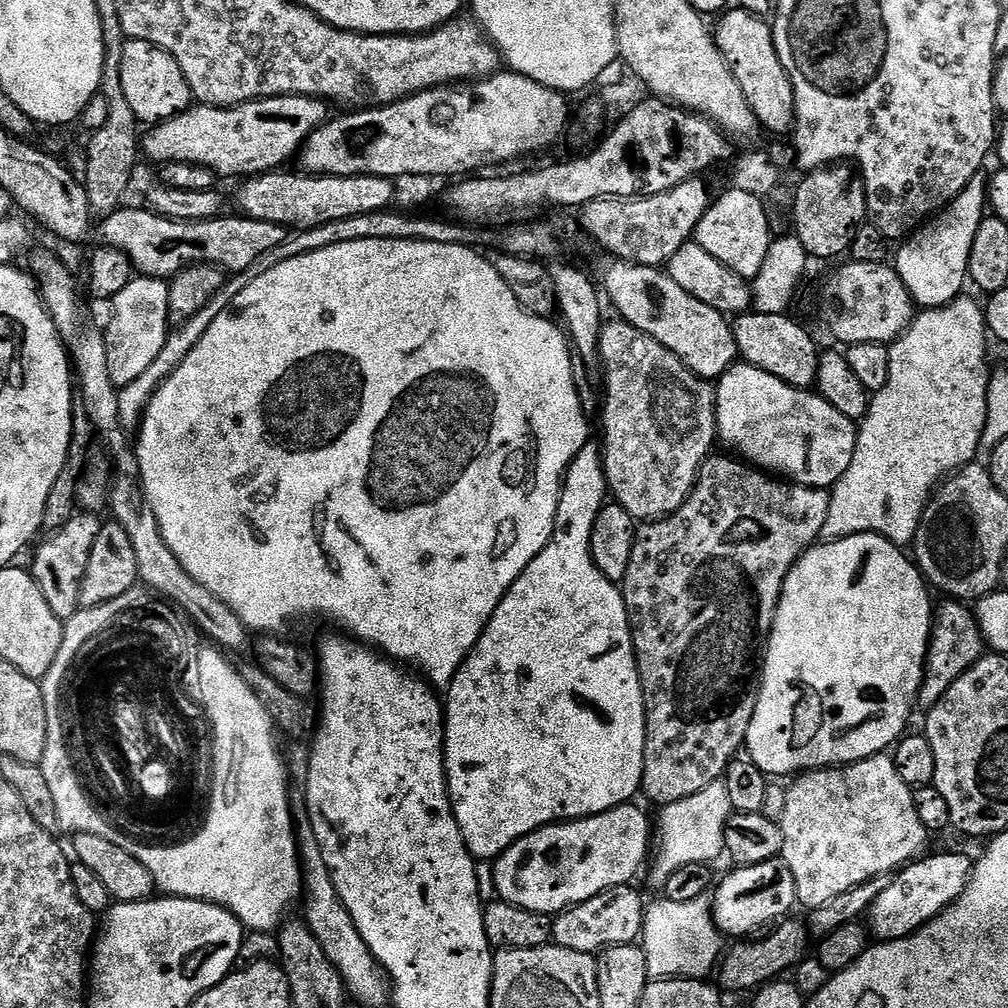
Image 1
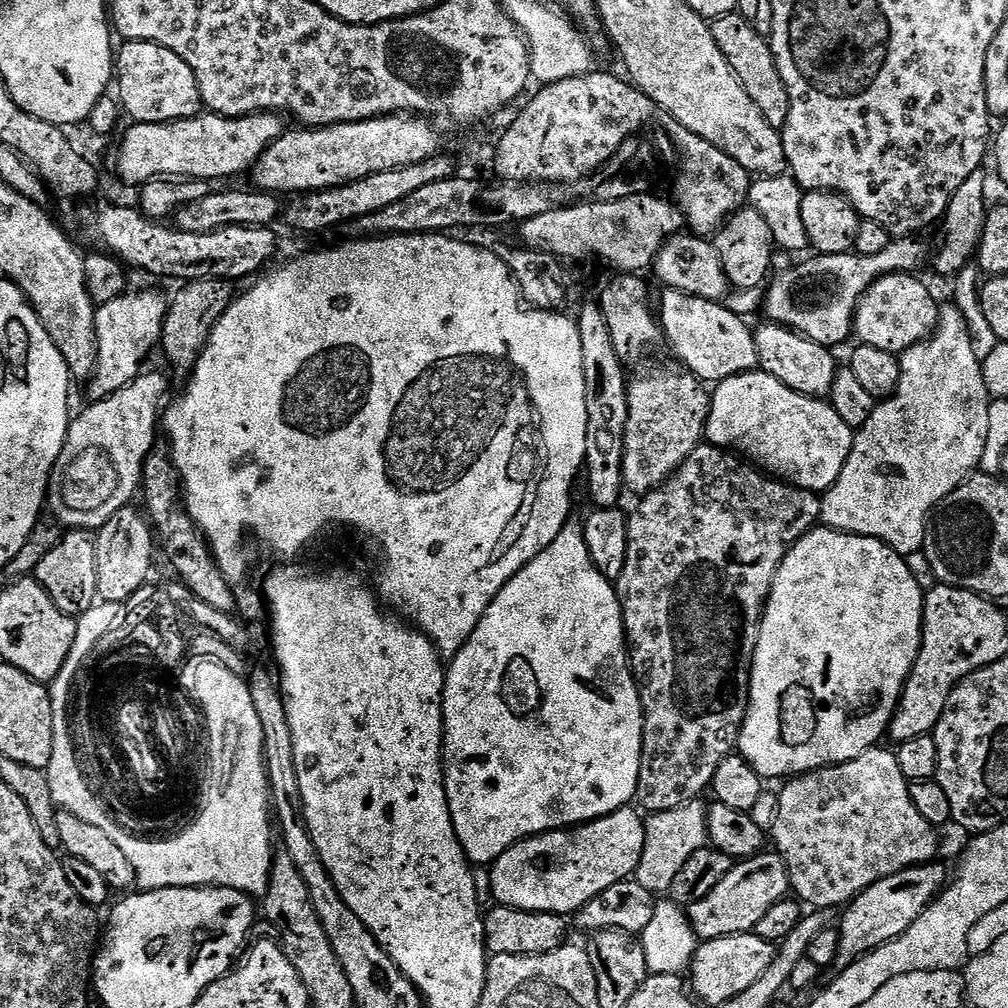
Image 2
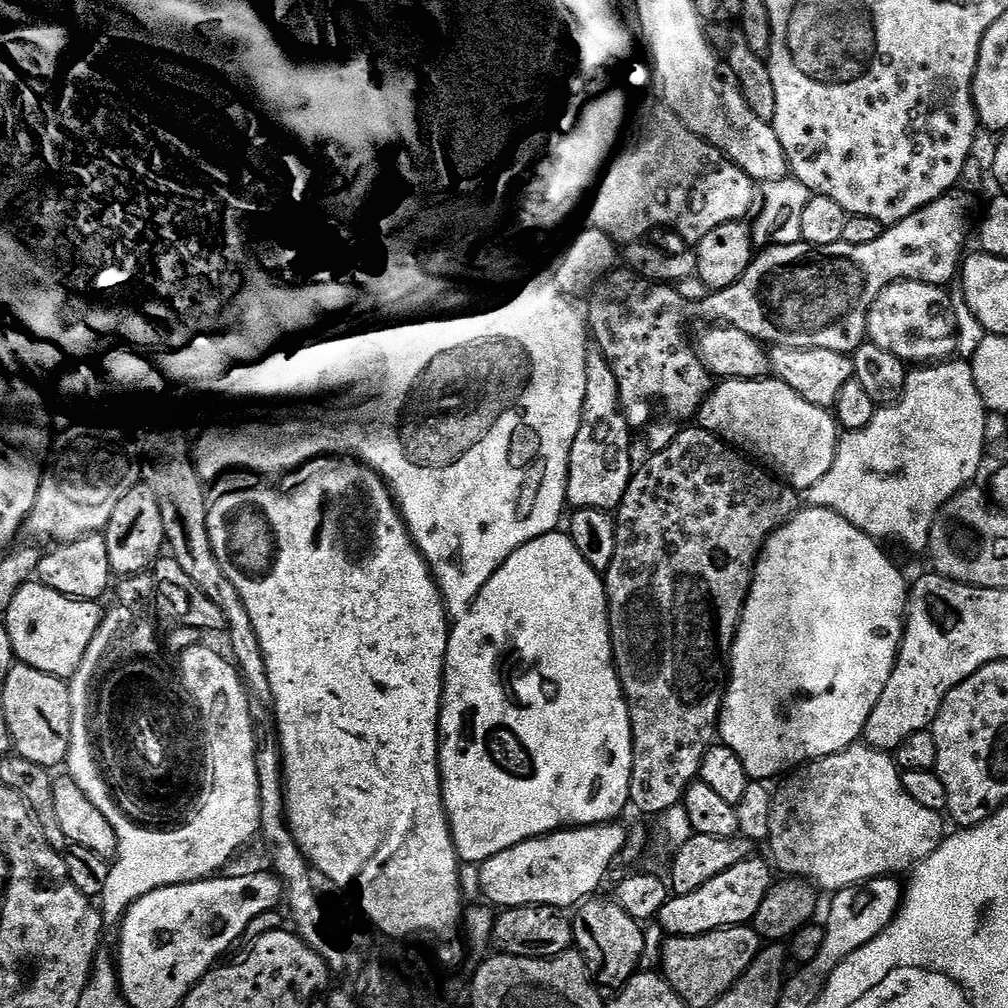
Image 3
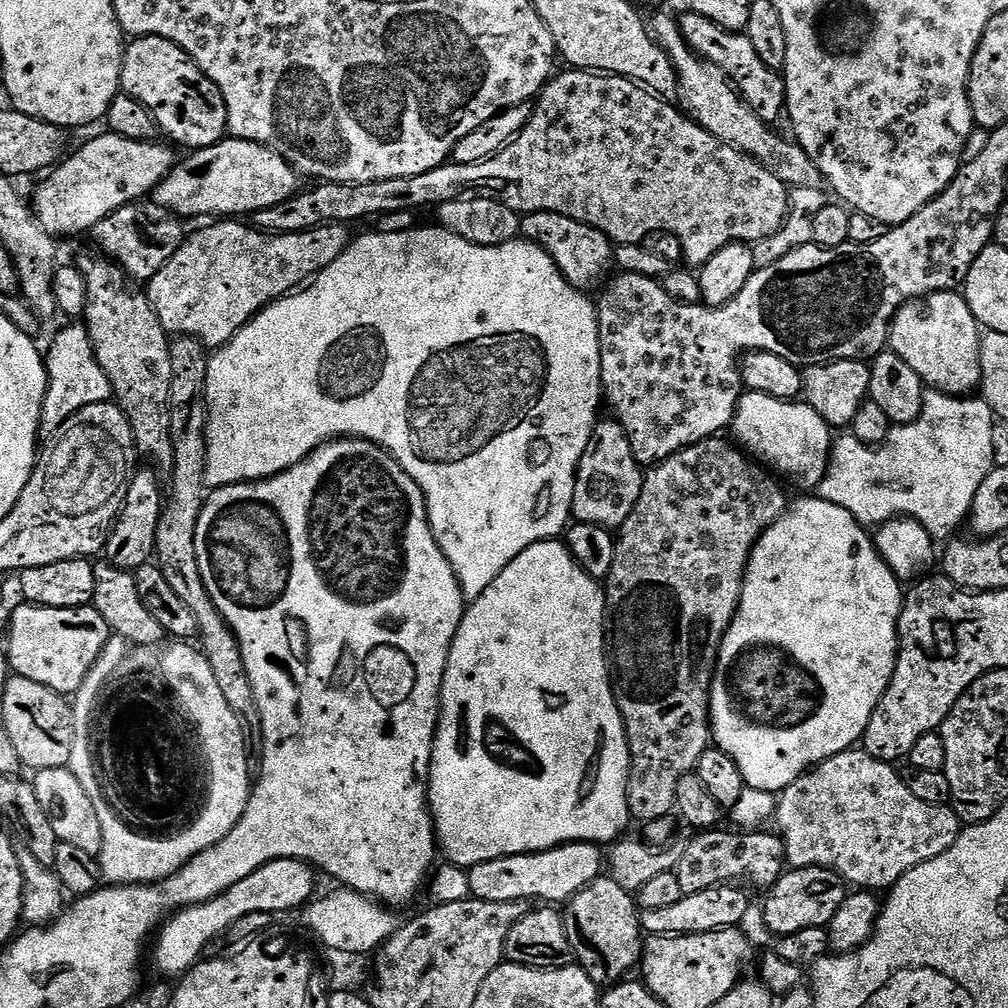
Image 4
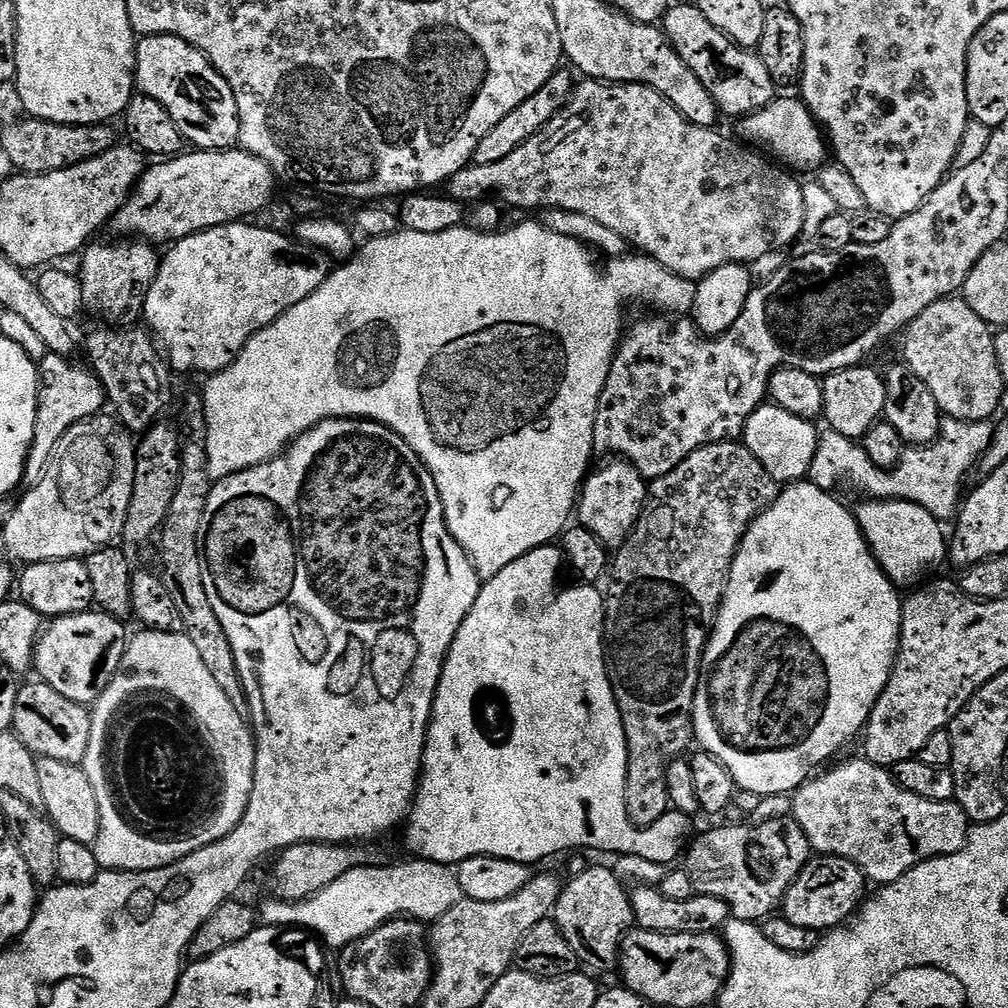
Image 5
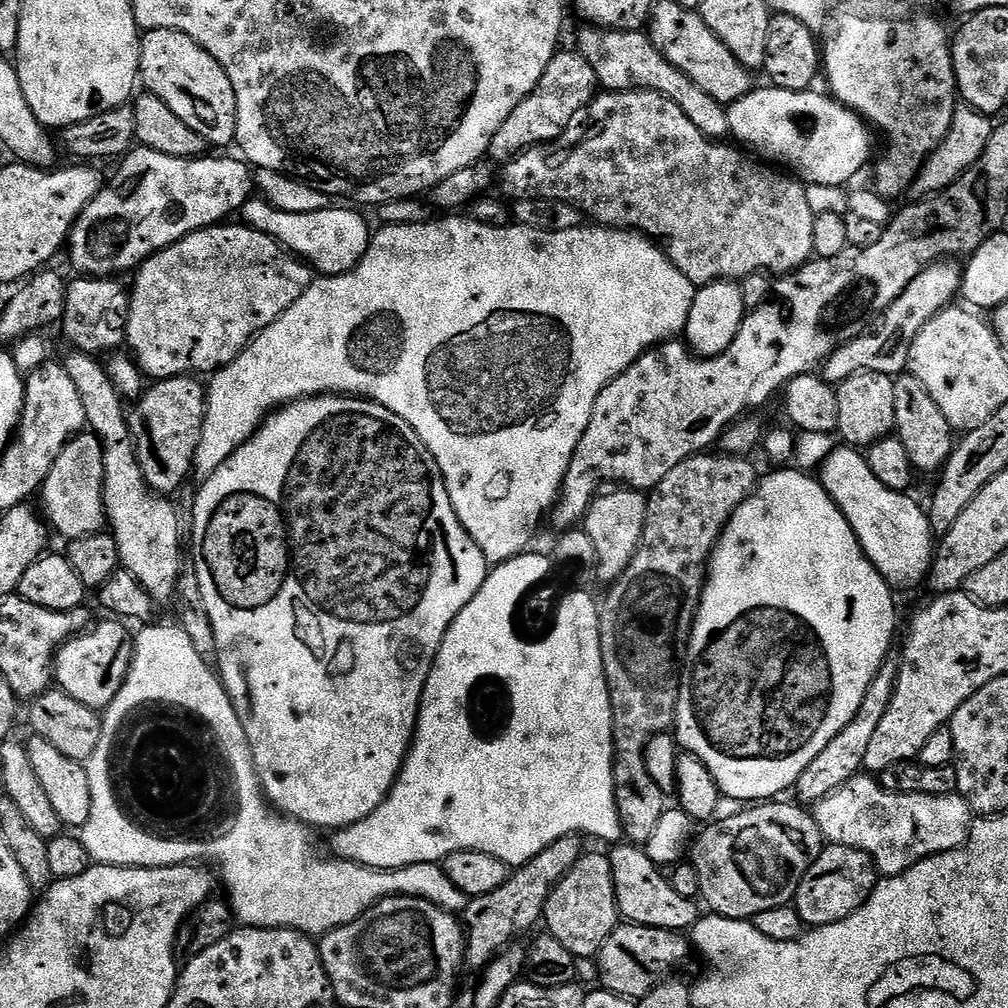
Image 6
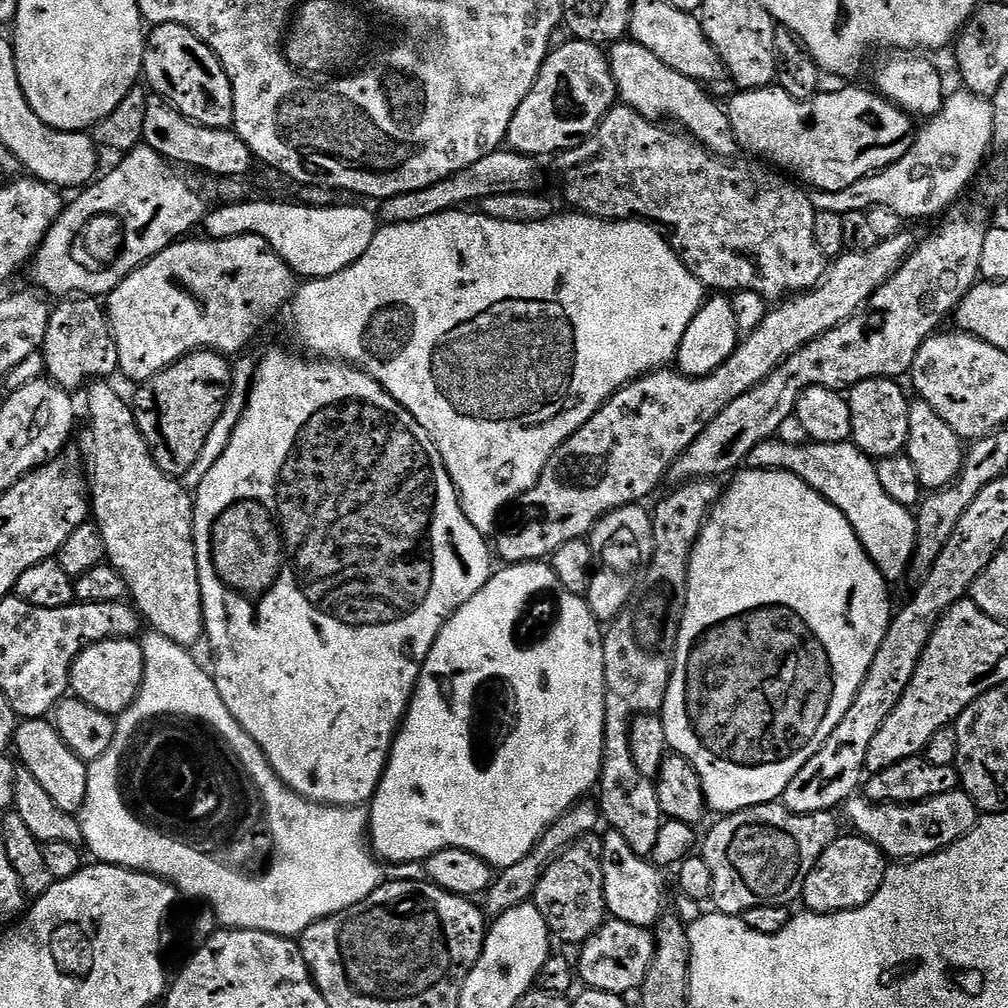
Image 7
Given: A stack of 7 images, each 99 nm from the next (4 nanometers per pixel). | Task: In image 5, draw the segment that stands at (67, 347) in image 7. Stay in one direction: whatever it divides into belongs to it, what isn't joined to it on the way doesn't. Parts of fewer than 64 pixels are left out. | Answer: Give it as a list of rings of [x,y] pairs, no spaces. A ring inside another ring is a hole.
[[[120,238],[117,244],[96,244],[92,242],[83,249],[79,257],[80,268],[78,275],[82,286],[82,298],[84,307],[88,312],[98,312],[102,316],[124,316],[132,307],[143,301],[146,286],[154,282],[154,278],[160,269],[161,253],[155,252],[151,243],[140,238]]]

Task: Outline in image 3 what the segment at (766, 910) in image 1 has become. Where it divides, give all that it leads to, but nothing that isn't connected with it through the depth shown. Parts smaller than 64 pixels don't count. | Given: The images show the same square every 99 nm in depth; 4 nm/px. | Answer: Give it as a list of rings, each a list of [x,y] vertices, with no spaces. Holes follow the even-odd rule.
[[[749,858],[738,862],[738,866],[730,866],[718,878],[710,878],[706,886],[698,886],[694,894],[673,895],[662,906],[658,917],[659,927],[669,937],[705,936],[707,932],[719,932],[722,928],[738,928],[751,925],[754,914],[758,914],[758,906],[762,906],[762,898],[774,883],[774,868],[767,859]]]

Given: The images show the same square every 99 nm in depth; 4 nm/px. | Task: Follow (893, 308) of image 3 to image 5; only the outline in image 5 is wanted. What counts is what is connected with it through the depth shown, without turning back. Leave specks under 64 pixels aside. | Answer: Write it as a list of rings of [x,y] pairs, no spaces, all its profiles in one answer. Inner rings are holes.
[[[945,298],[934,302],[930,306],[926,306],[926,310],[922,310],[922,314],[918,314],[918,318],[909,320],[906,327],[903,329],[902,337],[904,336],[904,356],[903,363],[910,366],[910,370],[914,370],[914,374],[918,374],[918,378],[922,378],[924,385],[930,389],[930,394],[934,394],[934,402],[938,402],[941,413],[945,417],[953,420],[987,420],[993,419],[992,415],[1000,408],[1000,403],[1004,400],[1004,392],[1006,385],[1002,382],[1002,372],[998,366],[998,354],[996,353],[996,338],[993,329],[982,318],[978,318],[978,314],[974,314],[974,310],[970,310],[970,306],[962,298]]]

